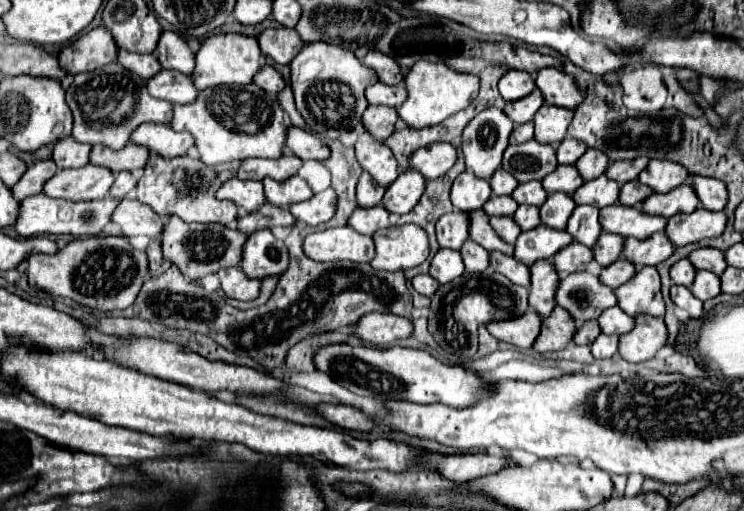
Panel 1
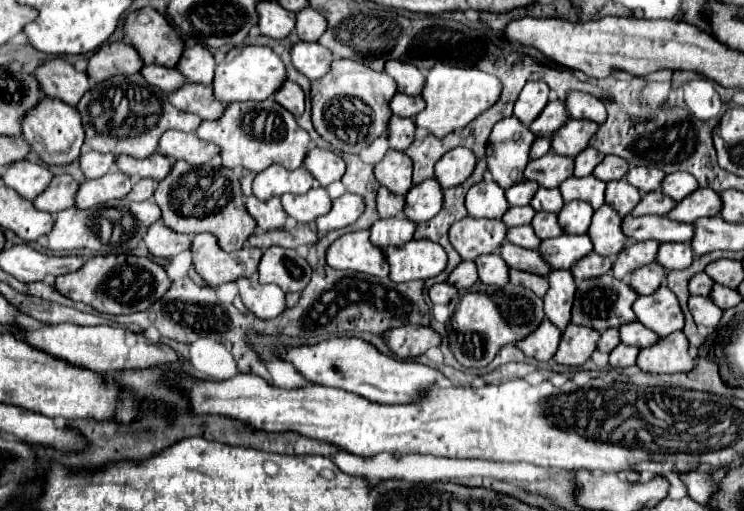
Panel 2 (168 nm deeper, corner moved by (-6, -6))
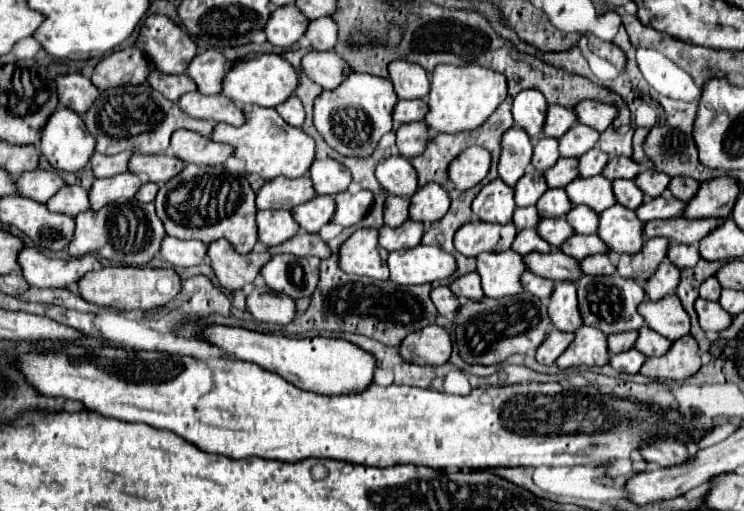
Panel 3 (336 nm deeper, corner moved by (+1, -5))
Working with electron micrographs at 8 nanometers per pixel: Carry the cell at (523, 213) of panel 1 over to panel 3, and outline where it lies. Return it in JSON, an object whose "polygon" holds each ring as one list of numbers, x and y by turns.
{"polygon":[[558,217,558,219,538,219,538,227,536,227,538,235,548,241,552,247,562,245,570,235,574,235,574,231,570,229,570,225]]}

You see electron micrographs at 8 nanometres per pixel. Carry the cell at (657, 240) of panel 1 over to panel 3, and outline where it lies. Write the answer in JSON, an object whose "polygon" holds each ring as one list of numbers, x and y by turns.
{"polygon":[[670,243,668,247,668,259,684,269,684,267,694,267,700,259,700,253,698,253,698,245,682,245,682,243]]}

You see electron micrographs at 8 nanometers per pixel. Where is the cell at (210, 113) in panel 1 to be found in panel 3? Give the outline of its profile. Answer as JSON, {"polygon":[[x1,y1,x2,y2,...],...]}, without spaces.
{"polygon":[[252,105,252,111,244,111,246,123,240,127,218,123,212,131,212,139,220,143,228,143,234,147,234,157,246,163,248,173,256,173,262,179,274,179,278,175,284,177,300,177,306,175,314,161,314,139,308,137,300,127,290,127,276,109]]}

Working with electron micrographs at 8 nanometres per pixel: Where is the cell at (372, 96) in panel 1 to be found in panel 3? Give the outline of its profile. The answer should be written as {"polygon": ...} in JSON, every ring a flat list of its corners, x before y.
{"polygon":[[408,99,408,101,398,101,394,107,394,121,396,123,412,123,412,121,422,121,428,111,428,105,424,99]]}

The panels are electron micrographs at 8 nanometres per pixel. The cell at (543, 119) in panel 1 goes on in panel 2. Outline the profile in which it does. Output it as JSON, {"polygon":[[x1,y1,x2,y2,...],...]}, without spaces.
{"polygon":[[569,120,569,124,565,124,565,128,561,128,561,132,557,132,557,136,553,136,553,152,563,154,563,156,571,156,575,158,579,152,583,152,589,146,591,136,597,132,597,124,589,122,589,120]]}

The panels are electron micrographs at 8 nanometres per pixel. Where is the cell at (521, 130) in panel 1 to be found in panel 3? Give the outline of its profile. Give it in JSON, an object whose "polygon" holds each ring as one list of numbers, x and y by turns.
{"polygon":[[542,137,542,139,534,145,532,165,534,165,538,171,546,171,548,167,552,167,552,165,556,163,558,157,560,157,560,153,558,153,558,139]]}

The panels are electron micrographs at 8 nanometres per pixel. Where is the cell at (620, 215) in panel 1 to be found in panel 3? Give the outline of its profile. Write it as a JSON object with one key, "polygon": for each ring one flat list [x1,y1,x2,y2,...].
{"polygon":[[674,217,674,219,662,219,662,221,648,221,644,223,644,235,646,239,652,237,666,237,666,239,676,239,678,243,698,243,704,235,708,235,714,227,720,225,722,219,684,219,684,217]]}

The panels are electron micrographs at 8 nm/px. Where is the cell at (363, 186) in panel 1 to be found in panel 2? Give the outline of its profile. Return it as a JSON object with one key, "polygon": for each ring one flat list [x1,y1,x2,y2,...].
{"polygon":[[379,188,377,210,381,218,395,218,403,212,403,208,405,208,405,196,397,196,387,188]]}

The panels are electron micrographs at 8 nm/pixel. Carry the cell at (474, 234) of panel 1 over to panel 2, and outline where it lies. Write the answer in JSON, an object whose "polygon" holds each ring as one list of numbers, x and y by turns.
{"polygon":[[505,242,505,248,501,248,499,252,507,264,511,268,523,270,523,272,531,272,531,274,539,274,539,276,547,276,551,272,551,266,543,260,539,250,527,250,527,248,517,248,509,242]]}

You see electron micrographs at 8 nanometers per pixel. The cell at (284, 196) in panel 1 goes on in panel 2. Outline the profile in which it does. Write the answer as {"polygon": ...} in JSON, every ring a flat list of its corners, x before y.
{"polygon":[[321,186,311,188,311,192,305,196,281,196,281,204,285,212,301,224,311,224,315,222,315,218,331,210,331,198]]}

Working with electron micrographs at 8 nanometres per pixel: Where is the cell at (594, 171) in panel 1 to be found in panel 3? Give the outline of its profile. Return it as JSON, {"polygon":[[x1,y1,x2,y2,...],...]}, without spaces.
{"polygon":[[617,157,610,159,610,163,606,163,606,171,602,171,602,175,610,181,614,179,634,179,638,165,634,163,632,158]]}

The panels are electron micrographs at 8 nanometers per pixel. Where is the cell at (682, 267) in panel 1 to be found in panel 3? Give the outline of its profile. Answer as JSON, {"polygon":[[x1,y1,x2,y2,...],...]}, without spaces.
{"polygon":[[706,279,704,283,702,283,702,287,700,287,700,297,702,299,710,299,710,301,718,301,718,297,720,297,720,283,718,283,718,279]]}

